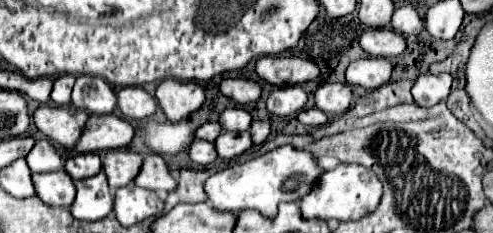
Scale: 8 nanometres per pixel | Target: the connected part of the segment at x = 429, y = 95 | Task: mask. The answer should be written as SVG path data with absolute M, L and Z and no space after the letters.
M421 74L411 88L411 94L419 106L433 106L449 96L451 74Z

